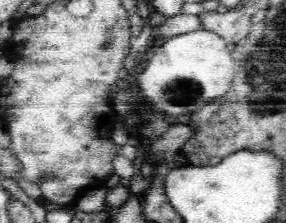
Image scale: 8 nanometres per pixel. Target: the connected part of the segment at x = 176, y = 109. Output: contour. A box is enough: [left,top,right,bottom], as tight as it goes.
[136,28,236,116]

